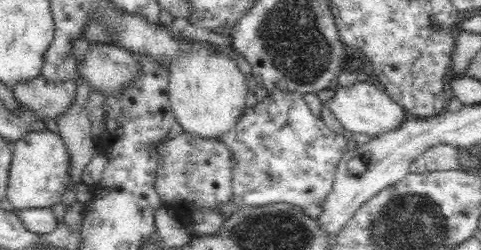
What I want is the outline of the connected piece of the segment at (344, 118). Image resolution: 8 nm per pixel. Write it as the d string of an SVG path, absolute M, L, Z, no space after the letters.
M355 82L353 86L343 87L336 84L335 95L326 105L347 133L360 133L378 137L381 134L395 131L410 118L407 110L392 100L384 90L376 88L374 84Z

